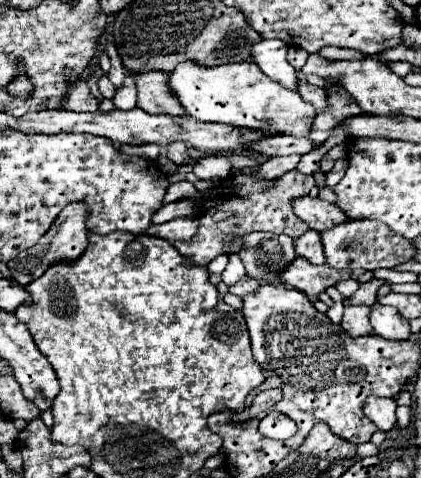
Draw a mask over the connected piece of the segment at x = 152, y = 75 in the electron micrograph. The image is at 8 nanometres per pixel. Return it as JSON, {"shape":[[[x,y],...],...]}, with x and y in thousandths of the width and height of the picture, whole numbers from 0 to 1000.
{"shape":[[[356,146],[356,151],[328,151],[309,155],[323,172],[328,184],[328,226],[356,234],[356,238],[409,238],[409,243],[432,243],[437,230],[399,197],[399,159],[380,146]]]}

